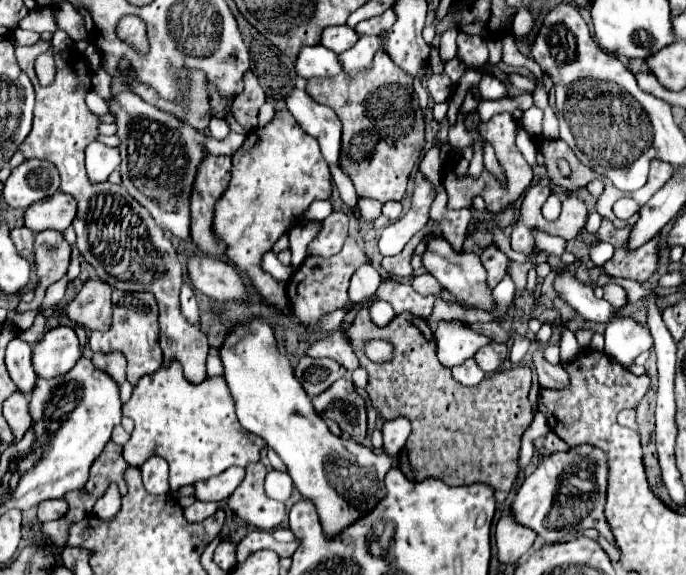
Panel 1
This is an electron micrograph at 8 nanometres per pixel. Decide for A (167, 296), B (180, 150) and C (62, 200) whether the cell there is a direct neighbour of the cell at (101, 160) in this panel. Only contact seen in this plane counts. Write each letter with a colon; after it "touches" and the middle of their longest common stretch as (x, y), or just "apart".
A: touches (85, 168)
B: touches (119, 157)
C: apart

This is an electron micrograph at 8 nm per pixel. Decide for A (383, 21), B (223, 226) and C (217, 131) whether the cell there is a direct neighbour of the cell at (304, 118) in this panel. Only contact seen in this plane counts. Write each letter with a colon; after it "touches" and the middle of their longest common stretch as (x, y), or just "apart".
A: apart
B: touches (309, 135)
C: apart

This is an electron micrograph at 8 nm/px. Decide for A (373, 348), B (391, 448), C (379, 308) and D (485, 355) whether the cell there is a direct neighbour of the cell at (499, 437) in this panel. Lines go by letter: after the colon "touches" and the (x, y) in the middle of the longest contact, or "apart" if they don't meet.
A: touches (381, 339)
B: touches (409, 423)
C: touches (373, 321)
D: touches (496, 371)

